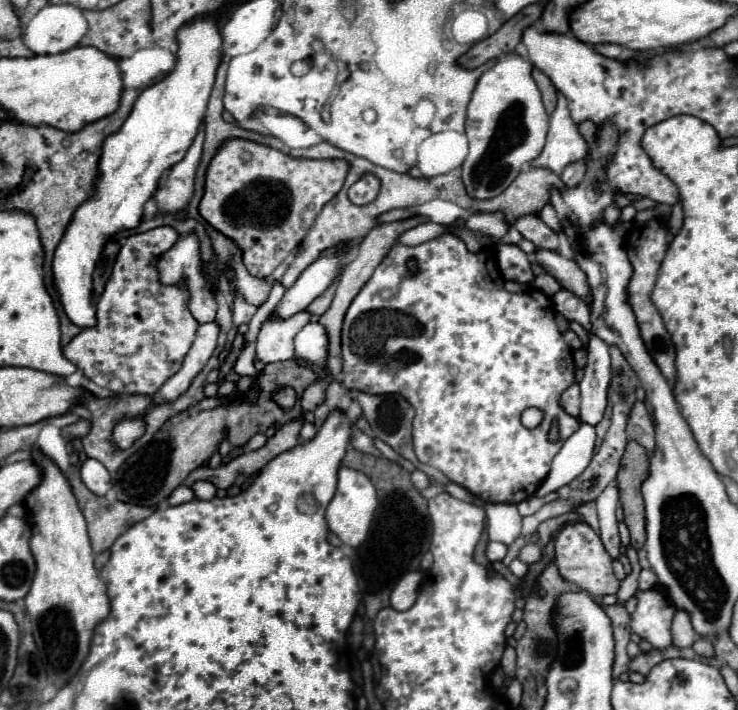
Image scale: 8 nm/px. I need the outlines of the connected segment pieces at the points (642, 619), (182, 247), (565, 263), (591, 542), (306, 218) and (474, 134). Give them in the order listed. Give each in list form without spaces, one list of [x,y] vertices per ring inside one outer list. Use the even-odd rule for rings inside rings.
[[[637,591],[637,609],[631,615],[631,631],[649,641],[655,649],[667,649],[673,645],[671,621],[675,605],[665,591]]]
[[[195,233],[181,235],[171,249],[167,249],[163,255],[159,255],[155,259],[155,267],[159,269],[159,281],[163,285],[179,285],[179,287],[183,287],[183,289],[189,291],[189,295],[191,295],[191,299],[189,299],[189,311],[191,311],[191,315],[199,323],[215,319],[217,303],[215,303],[215,295],[211,291],[211,279],[207,277],[207,273],[203,269],[201,241],[199,241],[199,237]]]
[[[537,249],[535,259],[545,269],[545,273],[549,273],[551,277],[555,277],[561,283],[563,289],[569,289],[571,293],[577,293],[585,301],[591,299],[589,297],[589,285],[585,283],[585,275],[575,265],[575,261],[565,259],[557,251],[547,251],[547,249]]]
[[[569,523],[561,529],[559,537],[555,539],[555,563],[567,581],[575,583],[595,597],[619,591],[619,579],[613,571],[607,571],[607,567],[613,567],[613,559],[605,551],[601,537],[587,523]]]
[[[237,139],[227,141],[217,155],[213,157],[209,169],[207,169],[207,183],[205,183],[205,195],[199,205],[199,213],[223,235],[231,237],[241,249],[243,249],[243,261],[247,271],[253,277],[265,279],[269,277],[277,265],[281,265],[303,241],[307,229],[313,225],[317,213],[323,209],[325,203],[329,203],[343,187],[345,177],[351,169],[351,165],[345,159],[293,159],[277,149],[271,149],[267,145],[259,145],[253,141]],[[279,211],[285,211],[285,217],[279,219]],[[267,213],[275,217],[273,227],[265,227]]]
[[[507,53],[495,67],[485,71],[473,91],[473,97],[467,107],[467,139],[469,139],[469,155],[463,163],[463,183],[469,197],[477,199],[493,199],[501,195],[523,169],[525,163],[531,163],[545,145],[545,135],[549,127],[549,117],[545,113],[541,93],[531,77],[531,63],[525,61],[517,53]]]

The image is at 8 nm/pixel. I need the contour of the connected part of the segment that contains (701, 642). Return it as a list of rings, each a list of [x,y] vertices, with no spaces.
[[[697,637],[697,639],[695,639],[695,643],[693,643],[693,651],[695,651],[697,655],[711,657],[711,655],[713,655],[713,645],[711,645],[707,639],[703,639],[703,637]]]

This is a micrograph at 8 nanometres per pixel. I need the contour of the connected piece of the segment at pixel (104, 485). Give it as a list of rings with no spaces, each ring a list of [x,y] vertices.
[[[85,459],[81,465],[81,481],[95,495],[105,495],[111,487],[109,471],[97,459]]]

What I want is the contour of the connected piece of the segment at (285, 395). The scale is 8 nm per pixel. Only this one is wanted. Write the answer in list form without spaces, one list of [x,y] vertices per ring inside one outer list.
[[[281,387],[281,389],[277,389],[277,391],[273,393],[273,401],[275,401],[281,409],[287,409],[287,411],[295,405],[295,399],[297,399],[297,395],[295,395],[295,391],[293,391],[291,387]]]

